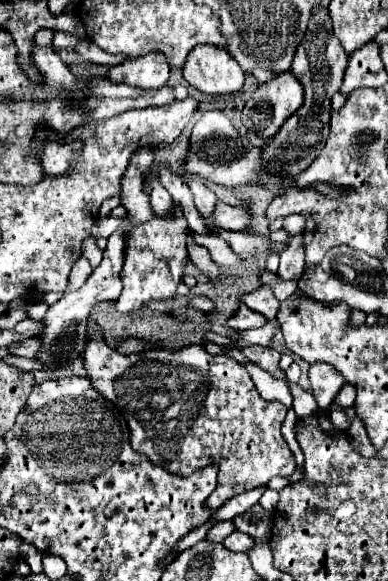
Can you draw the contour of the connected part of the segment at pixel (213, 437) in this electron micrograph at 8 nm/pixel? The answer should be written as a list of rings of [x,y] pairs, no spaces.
[[[93,326],[89,334],[91,340],[83,352],[87,376],[93,390],[97,390],[103,398],[119,408],[131,432],[131,448],[139,454],[145,454],[155,466],[161,466],[179,476],[189,476],[191,472],[213,464],[217,466],[217,488],[207,498],[205,508],[217,510],[229,498],[245,490],[265,486],[275,476],[289,478],[297,470],[293,452],[279,432],[285,420],[285,412],[291,408],[289,388],[283,380],[277,380],[257,368],[239,349],[225,348],[228,356],[213,356],[203,346],[195,344],[181,350],[145,350],[139,354],[123,356],[103,342],[103,330],[99,326]]]

